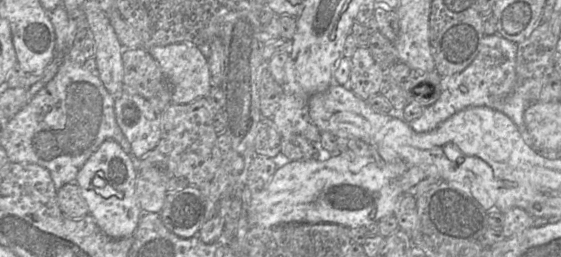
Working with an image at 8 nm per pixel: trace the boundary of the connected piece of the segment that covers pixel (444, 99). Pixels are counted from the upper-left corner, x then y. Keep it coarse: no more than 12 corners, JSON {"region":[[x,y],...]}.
{"region":[[485,35],[466,69],[409,123],[429,132],[465,108],[506,114],[529,144],[517,43]]}

